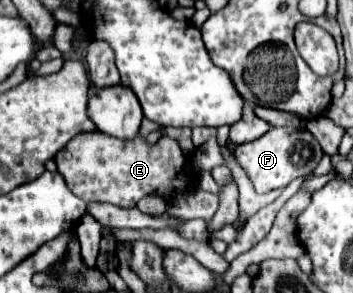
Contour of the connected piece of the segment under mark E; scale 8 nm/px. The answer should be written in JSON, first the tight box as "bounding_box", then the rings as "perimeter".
{"bounding_box":[55,132,195,208],"perimeter":[[[101,132],[81,134],[57,152],[55,164],[75,196],[87,202],[99,200],[121,208],[135,208],[135,204],[147,194],[159,194],[171,202],[195,186],[193,172],[185,170],[187,158],[183,152],[179,154],[179,144],[167,136],[161,136],[157,144],[149,146],[141,136],[135,140],[117,140]]]}

